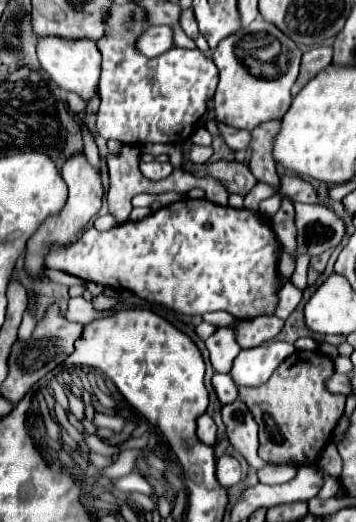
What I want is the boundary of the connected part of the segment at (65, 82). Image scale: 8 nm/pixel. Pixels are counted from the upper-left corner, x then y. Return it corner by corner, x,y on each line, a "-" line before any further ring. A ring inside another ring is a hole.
43,38
37,42
37,56
39,56
41,68
51,76
51,80
61,90
75,92
87,104
97,96
99,74
101,74
101,54
95,42
89,42
89,40
65,42
63,38

